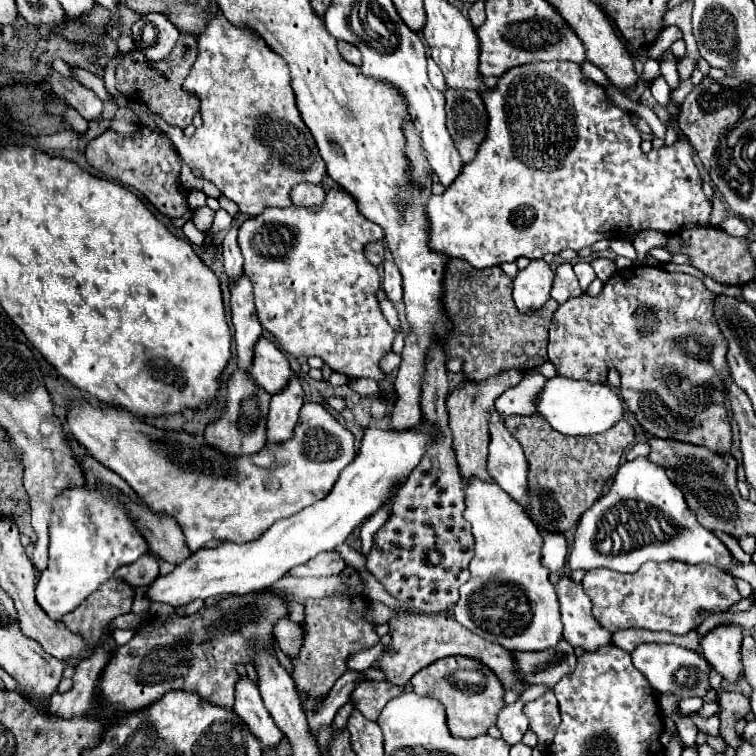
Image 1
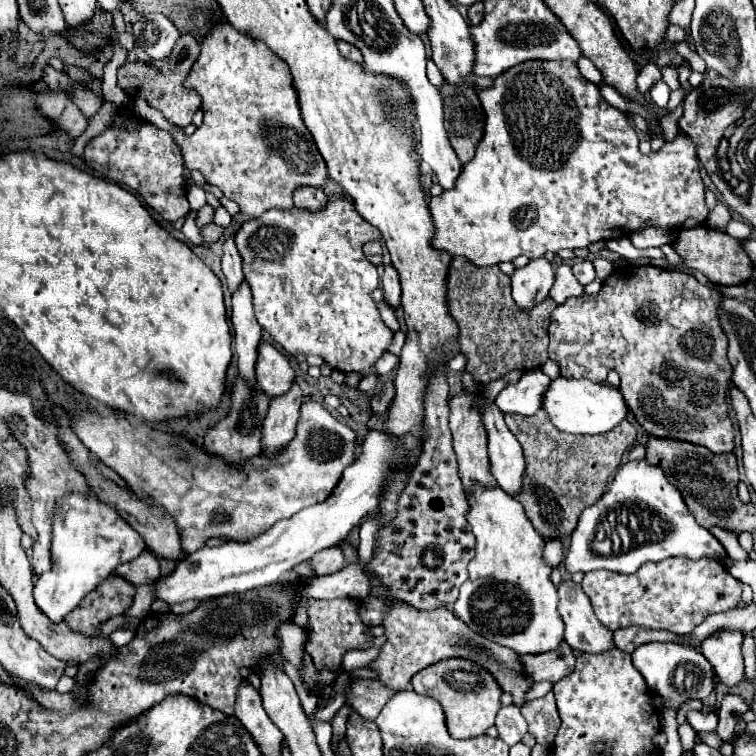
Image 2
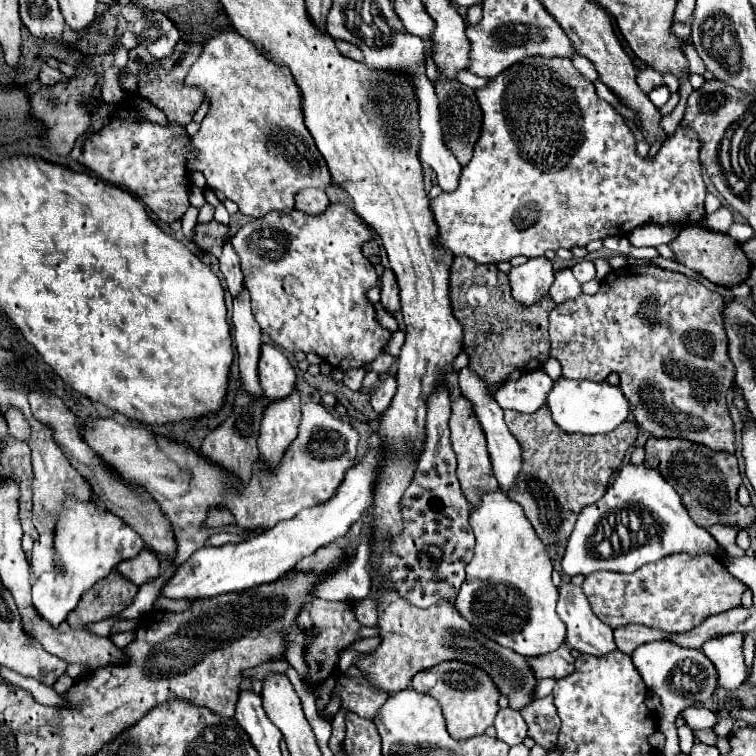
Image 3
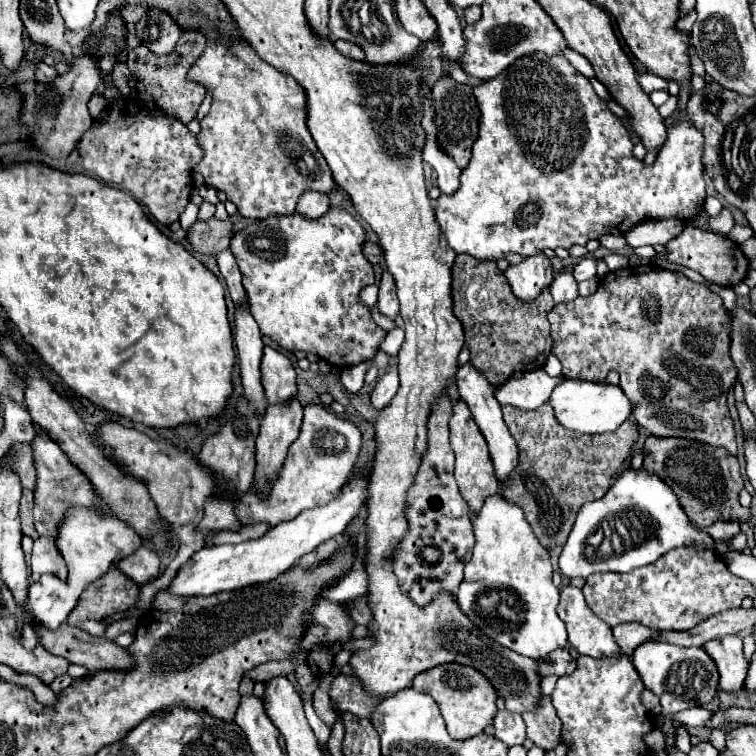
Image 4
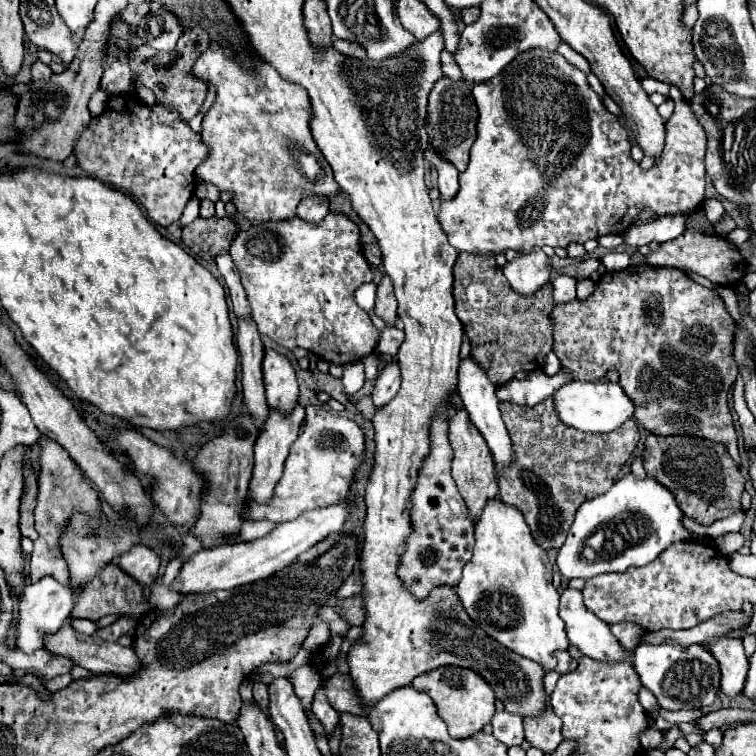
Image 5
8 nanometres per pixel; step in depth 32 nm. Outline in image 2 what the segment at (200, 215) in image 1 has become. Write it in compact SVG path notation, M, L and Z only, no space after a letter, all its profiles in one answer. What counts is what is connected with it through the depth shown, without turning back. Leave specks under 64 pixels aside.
M208 204L202 206L202 208L198 210L198 214L196 214L196 224L198 224L198 228L204 228L204 226L212 224L212 218L214 218L214 210L212 210Z

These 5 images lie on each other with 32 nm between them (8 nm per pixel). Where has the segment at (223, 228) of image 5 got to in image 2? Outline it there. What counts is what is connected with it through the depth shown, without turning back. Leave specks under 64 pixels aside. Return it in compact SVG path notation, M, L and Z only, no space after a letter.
M214 224L204 226L200 232L202 232L202 246L212 246L218 240L218 236L222 234L222 230L218 226L214 226Z

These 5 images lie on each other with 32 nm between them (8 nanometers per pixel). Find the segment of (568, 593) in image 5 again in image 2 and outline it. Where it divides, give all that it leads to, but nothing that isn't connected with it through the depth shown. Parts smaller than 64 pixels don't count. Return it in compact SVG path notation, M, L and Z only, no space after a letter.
M562 580L558 584L558 596L558 612L566 624L564 640L574 650L596 654L614 648L612 632L608 632L608 628L602 626L600 620L594 616L590 600L580 584Z

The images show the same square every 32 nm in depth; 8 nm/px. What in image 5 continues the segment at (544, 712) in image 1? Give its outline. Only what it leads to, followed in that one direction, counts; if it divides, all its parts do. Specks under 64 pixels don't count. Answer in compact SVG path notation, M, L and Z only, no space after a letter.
M546 702L546 708L542 710L540 716L524 718L524 732L526 732L526 740L546 754L558 748L558 744L562 742L560 718L554 714L550 702Z

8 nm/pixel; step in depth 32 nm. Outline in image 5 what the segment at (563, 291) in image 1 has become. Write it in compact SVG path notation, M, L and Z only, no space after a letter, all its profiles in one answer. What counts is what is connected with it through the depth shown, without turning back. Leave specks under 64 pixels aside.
M560 274L552 280L552 294L554 294L554 302L556 304L564 304L570 300L576 299L577 281L568 274Z

